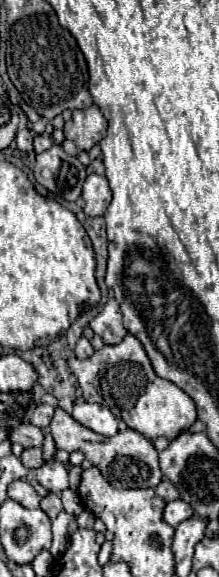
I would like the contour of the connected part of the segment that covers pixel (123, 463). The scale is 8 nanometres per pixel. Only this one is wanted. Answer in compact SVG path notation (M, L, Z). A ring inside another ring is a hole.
M47 394L38 402L54 407L55 412L53 420L49 424L49 430L53 434L55 446L59 450L67 450L67 452L81 450L85 454L85 458L101 470L101 474L109 480L109 484L113 488L155 488L163 480L163 472L159 468L159 454L157 454L153 442L149 438L145 438L143 434L139 434L137 430L125 428L123 432L119 430L115 436L107 438L107 436L91 432L89 428L79 424L71 414L57 408L57 399L53 395Z

